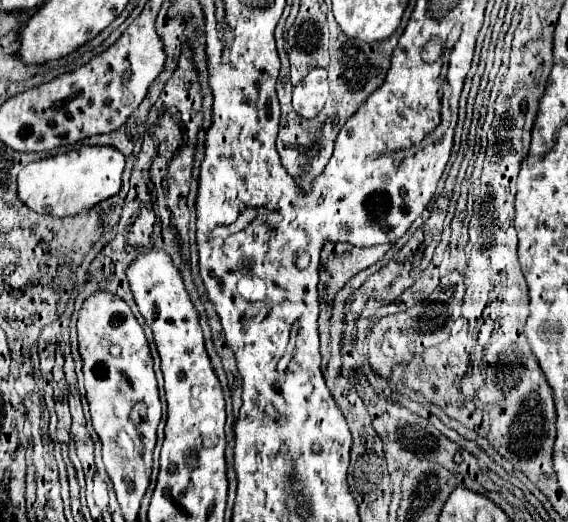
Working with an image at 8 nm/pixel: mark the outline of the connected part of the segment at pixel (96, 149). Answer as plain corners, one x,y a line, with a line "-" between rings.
82,146
28,164
18,174
18,196
36,214
74,216
120,192
126,158
112,146

